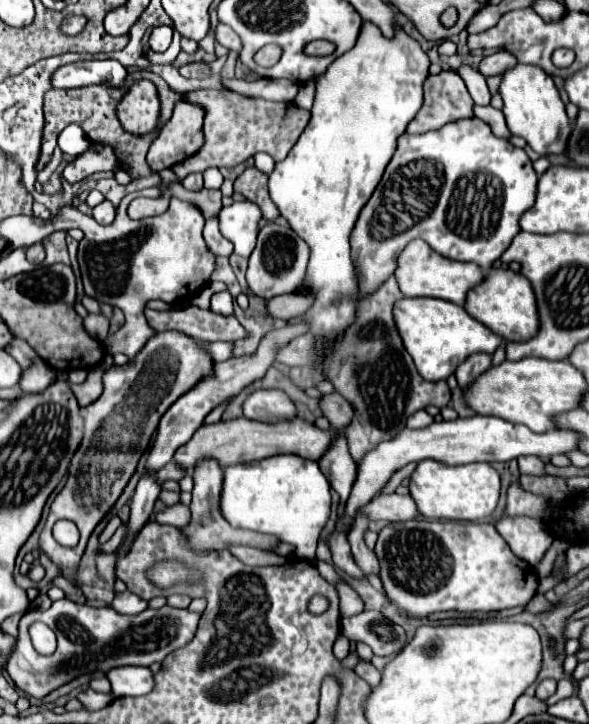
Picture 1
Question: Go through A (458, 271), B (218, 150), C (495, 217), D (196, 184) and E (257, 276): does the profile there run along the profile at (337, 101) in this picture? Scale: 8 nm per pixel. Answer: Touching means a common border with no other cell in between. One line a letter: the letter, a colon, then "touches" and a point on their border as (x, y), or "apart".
A: apart
B: touches (297, 139)
C: touches (359, 215)
D: apart
E: touches (308, 256)

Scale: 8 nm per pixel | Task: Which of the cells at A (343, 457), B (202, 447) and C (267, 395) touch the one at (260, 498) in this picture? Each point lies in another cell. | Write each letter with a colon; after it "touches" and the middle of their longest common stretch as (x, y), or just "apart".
A: touches (324, 474)
B: touches (273, 456)
C: apart

